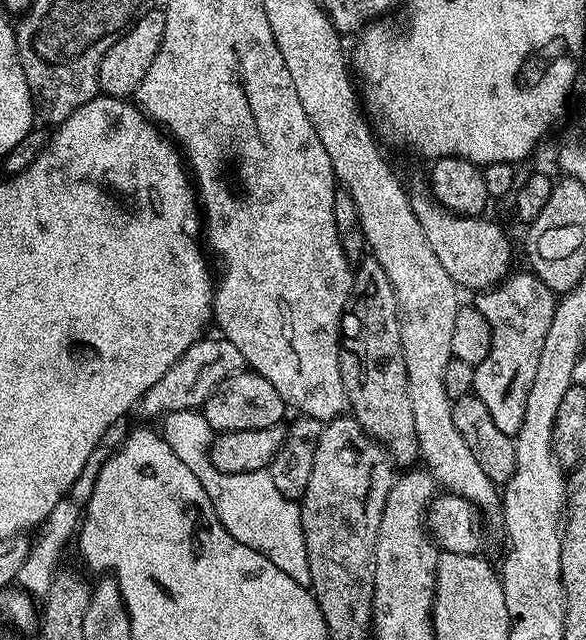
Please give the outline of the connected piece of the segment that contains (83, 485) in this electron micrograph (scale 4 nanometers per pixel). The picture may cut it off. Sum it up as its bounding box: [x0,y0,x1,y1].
[16,443,112,599]

